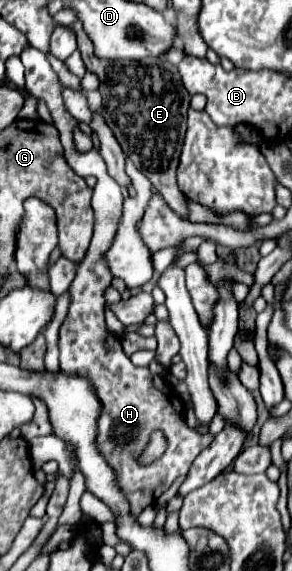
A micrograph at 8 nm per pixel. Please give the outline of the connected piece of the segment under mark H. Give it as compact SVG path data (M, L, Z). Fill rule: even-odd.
M26 47L20 55L24 67L26 67L26 91L32 97L44 99L46 107L50 109L50 115L54 119L54 127L60 133L60 141L64 147L66 163L80 175L98 177L98 183L94 187L92 207L98 215L98 223L94 227L94 239L88 249L88 257L80 263L78 273L68 289L70 293L70 307L68 315L60 327L60 369L66 375L82 375L90 381L98 401L102 403L102 415L98 417L98 437L96 445L102 457L108 461L108 465L118 475L118 487L126 495L130 513L138 517L146 507L154 505L156 497L162 495L162 491L170 489L170 485L180 477L186 475L190 469L190 463L198 457L202 447L208 447L214 441L212 433L198 433L196 429L188 427L186 415L184 415L184 403L170 381L166 381L160 375L154 375L148 367L136 367L122 351L120 339L108 331L104 323L104 291L112 283L110 271L106 271L106 263L102 263L102 251L110 247L110 239L114 239L114 231L120 221L122 211L122 189L120 185L110 179L106 171L106 163L100 157L96 149L90 151L78 151L72 139L72 131L76 127L76 119L66 111L62 101L62 81L54 73L52 65L48 63L46 55L38 51L36 47ZM154 431L162 431L168 447L160 459L156 459L150 465L142 465L138 457L150 443L150 435Z

